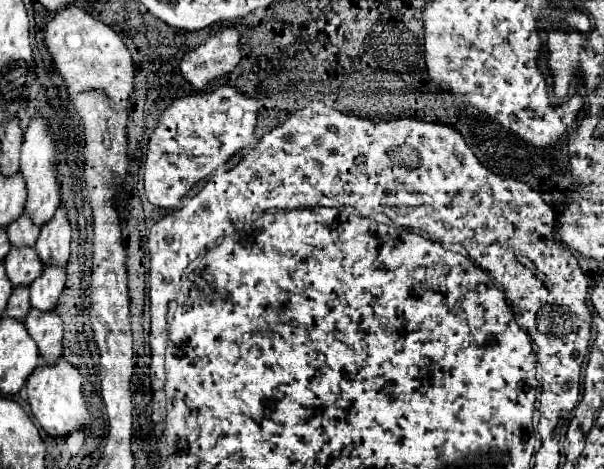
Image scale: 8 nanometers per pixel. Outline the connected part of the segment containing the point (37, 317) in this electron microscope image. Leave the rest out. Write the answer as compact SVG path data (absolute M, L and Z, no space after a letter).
M31 308L25 326L31 338L37 342L39 354L43 356L43 362L55 362L61 358L61 338L63 338L63 320L55 310L47 310L43 314L41 310Z

